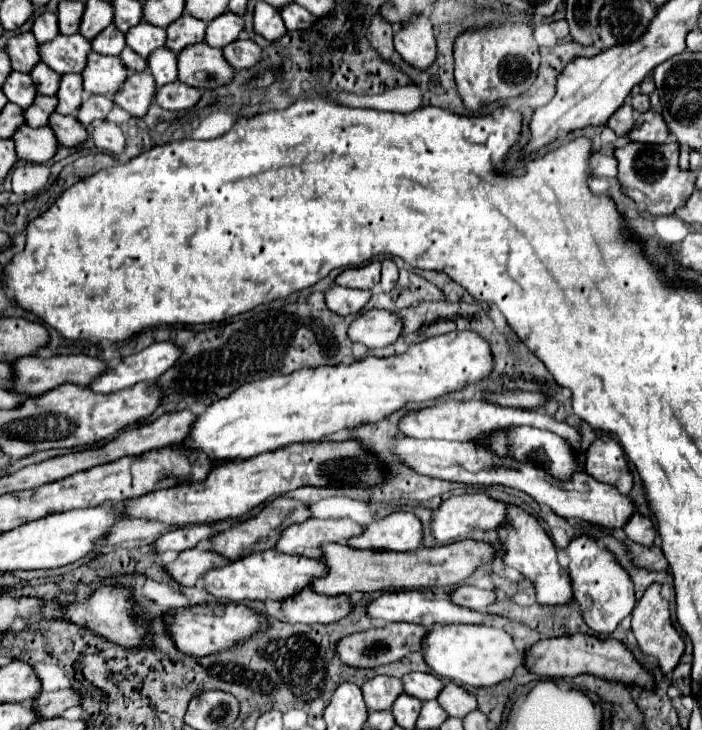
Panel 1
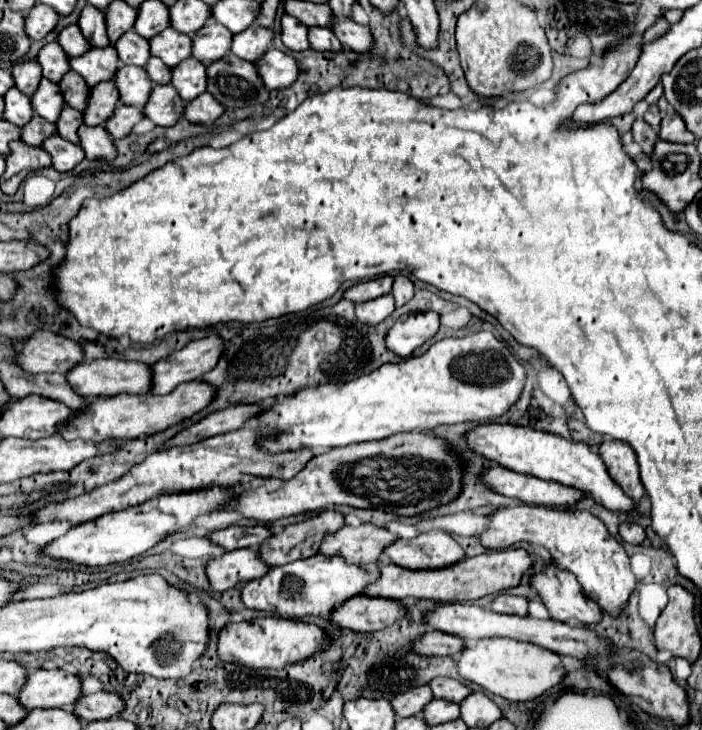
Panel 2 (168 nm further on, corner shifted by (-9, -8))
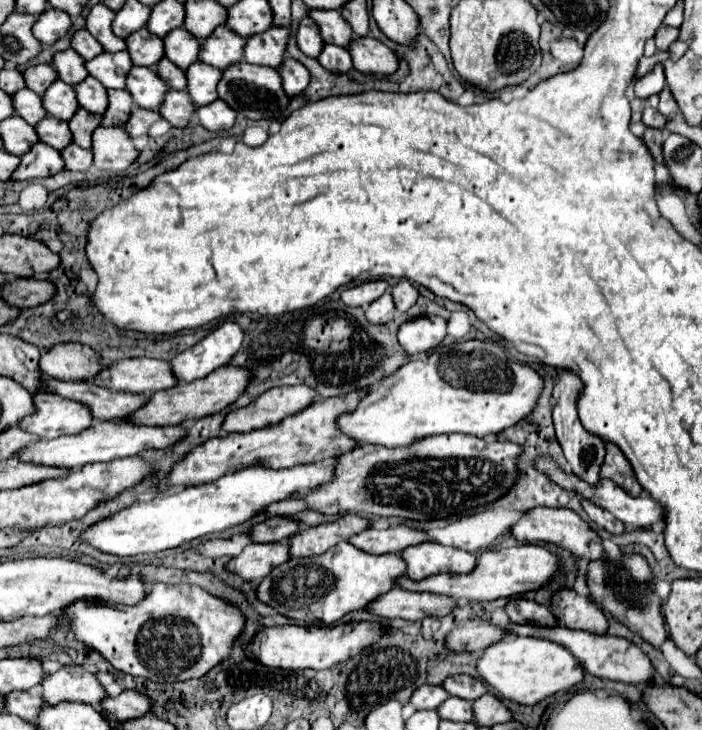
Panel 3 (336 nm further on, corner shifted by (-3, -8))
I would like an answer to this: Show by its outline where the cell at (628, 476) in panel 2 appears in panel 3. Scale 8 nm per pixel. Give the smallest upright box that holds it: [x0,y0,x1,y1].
[601,442,645,496]

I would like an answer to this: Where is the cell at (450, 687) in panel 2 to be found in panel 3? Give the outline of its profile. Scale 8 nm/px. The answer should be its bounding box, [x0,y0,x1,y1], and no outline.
[443,676,487,700]

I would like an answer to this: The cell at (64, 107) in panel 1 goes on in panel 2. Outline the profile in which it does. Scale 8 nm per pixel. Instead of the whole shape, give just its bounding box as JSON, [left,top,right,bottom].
[83,82,119,126]

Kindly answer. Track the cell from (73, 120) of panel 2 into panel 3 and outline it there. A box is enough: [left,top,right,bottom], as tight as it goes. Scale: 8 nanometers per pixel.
[69,108,101,148]

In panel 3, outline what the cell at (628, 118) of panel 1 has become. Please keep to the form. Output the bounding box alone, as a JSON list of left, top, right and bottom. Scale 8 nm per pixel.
[643,128,665,165]

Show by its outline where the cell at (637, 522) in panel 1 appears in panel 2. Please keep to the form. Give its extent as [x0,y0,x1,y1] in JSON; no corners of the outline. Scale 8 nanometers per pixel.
[619,522,647,544]

